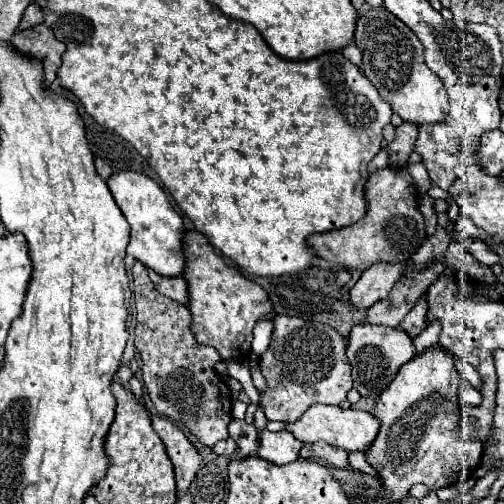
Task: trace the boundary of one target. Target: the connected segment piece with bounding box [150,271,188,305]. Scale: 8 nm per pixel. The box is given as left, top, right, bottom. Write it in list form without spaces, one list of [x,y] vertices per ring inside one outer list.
[[[150,271],[150,275],[152,275],[152,279],[154,279],[156,289],[158,289],[162,295],[166,295],[166,297],[170,297],[170,299],[182,303],[182,305],[188,303],[188,285],[186,285],[186,281],[184,281],[182,277],[166,279],[166,277],[156,275],[156,273],[152,273],[152,271]]]

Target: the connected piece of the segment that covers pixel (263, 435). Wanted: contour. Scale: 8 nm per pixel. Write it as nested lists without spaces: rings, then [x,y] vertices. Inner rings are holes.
[[[266,429],[258,431],[258,457],[276,465],[296,461],[302,445],[304,443],[294,439],[288,431],[278,431],[278,433],[270,433]]]

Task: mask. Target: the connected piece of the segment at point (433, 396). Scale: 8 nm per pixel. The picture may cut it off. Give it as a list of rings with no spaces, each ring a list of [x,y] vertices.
[[[436,347],[436,349],[428,349],[426,353],[414,357],[406,365],[402,365],[400,371],[396,373],[396,379],[392,379],[392,383],[382,391],[382,395],[378,397],[374,411],[372,411],[372,415],[380,421],[380,431],[378,431],[376,439],[372,441],[372,447],[368,447],[368,451],[364,451],[366,461],[380,475],[382,499],[388,499],[392,503],[404,501],[410,493],[410,487],[416,483],[422,483],[428,489],[456,485],[462,479],[466,479],[468,475],[472,475],[472,471],[476,471],[476,467],[480,467],[484,443],[480,443],[476,439],[464,441],[462,431],[458,431],[458,427],[460,427],[458,393],[460,393],[462,383],[464,381],[458,375],[456,365],[454,365],[454,355]]]

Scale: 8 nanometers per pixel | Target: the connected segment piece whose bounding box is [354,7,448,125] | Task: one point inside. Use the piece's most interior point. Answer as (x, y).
(392, 57)

